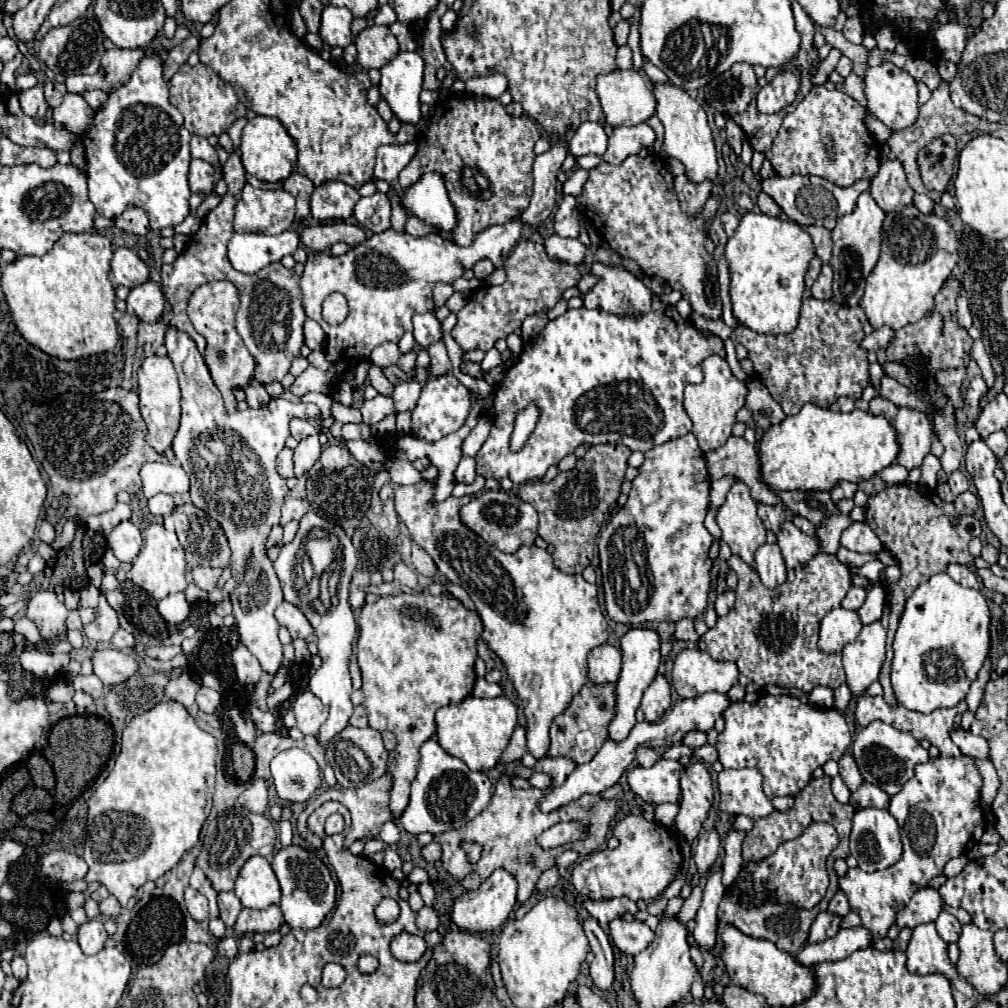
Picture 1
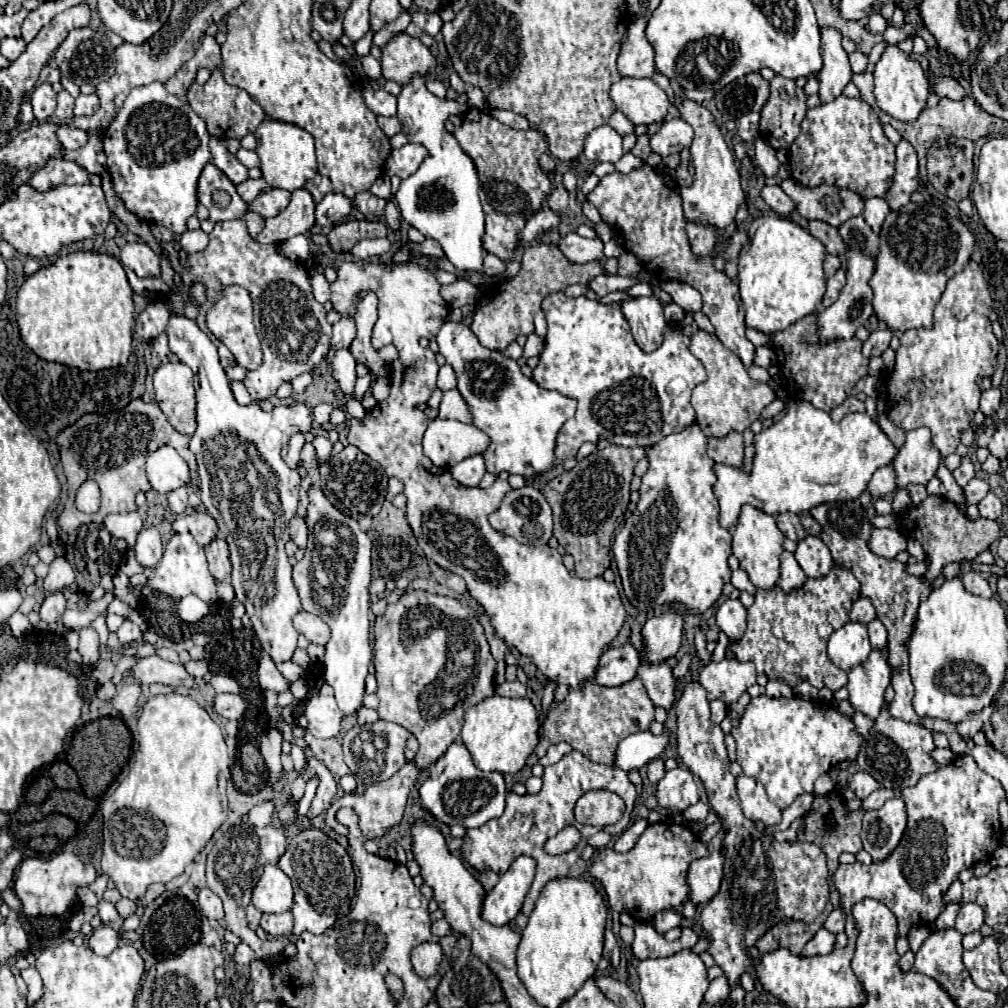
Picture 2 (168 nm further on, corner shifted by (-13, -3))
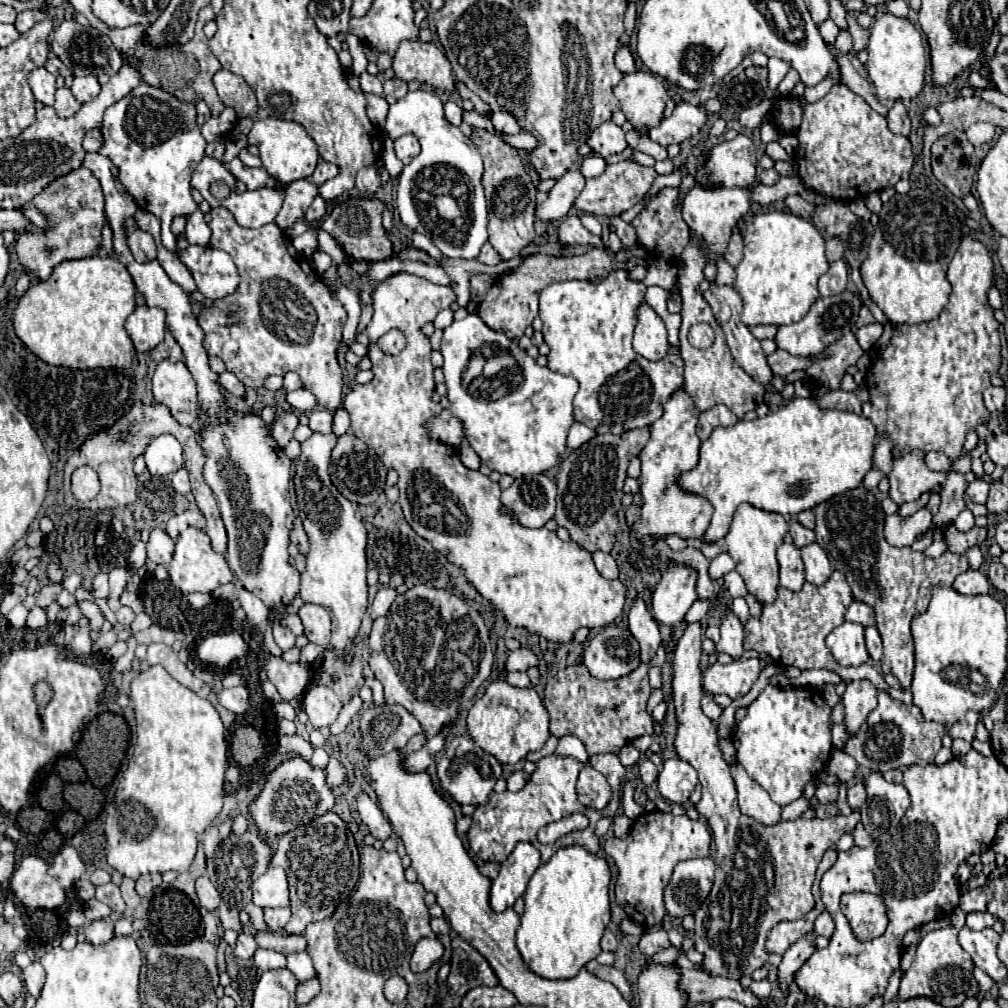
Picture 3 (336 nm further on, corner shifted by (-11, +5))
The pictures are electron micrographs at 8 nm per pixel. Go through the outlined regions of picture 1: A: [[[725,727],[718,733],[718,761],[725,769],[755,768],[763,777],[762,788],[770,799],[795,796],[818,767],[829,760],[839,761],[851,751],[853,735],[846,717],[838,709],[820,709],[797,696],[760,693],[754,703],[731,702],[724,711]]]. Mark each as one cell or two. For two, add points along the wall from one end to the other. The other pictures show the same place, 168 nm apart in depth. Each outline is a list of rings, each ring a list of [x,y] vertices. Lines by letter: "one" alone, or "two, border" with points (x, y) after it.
A: one

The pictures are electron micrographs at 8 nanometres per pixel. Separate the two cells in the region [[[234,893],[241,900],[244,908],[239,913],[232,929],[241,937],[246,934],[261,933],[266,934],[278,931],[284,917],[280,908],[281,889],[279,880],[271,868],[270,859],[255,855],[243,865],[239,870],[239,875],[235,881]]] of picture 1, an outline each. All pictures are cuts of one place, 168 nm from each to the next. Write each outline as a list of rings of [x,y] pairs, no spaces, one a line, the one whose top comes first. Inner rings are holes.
[[[259,855],[251,857],[239,870],[234,893],[248,909],[263,910],[280,904],[281,889],[270,859]]]
[[[280,904],[271,905],[263,910],[243,908],[232,929],[242,937],[246,934],[278,931],[282,923],[284,917]]]

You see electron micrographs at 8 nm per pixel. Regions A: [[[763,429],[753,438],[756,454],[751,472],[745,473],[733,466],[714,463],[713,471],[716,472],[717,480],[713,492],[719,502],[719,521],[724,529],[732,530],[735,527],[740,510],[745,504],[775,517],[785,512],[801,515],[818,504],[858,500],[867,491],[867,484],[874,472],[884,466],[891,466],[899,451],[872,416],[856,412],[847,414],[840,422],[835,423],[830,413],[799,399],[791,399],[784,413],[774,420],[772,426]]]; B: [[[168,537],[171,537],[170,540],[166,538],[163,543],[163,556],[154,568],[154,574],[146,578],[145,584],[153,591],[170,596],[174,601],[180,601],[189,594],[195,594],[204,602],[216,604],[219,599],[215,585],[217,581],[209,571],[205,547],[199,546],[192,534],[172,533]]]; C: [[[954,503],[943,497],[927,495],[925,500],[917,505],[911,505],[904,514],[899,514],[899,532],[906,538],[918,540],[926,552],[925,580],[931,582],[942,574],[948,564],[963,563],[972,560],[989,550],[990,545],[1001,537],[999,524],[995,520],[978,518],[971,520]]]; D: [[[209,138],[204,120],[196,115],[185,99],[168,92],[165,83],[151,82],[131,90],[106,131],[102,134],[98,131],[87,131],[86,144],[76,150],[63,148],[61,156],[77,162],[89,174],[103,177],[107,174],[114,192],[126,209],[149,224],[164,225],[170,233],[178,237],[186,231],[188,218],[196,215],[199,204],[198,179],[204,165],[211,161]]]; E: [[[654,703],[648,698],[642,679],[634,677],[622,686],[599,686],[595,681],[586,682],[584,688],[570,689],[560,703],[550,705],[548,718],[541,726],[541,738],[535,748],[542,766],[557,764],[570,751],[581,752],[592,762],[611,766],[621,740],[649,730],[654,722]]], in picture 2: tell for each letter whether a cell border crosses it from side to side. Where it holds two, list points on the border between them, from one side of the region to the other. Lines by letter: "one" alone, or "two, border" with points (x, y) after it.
A: one
B: one
C: one
D: two, border (101, 134), (100, 138), (107, 173)
E: two, border (573, 749), (566, 742), (557, 742), (552, 743), (540, 754)

